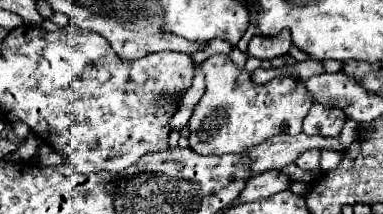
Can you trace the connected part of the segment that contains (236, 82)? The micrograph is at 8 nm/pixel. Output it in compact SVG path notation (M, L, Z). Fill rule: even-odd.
M211 55L205 59L203 73L207 91L189 119L193 151L201 155L245 153L269 137L301 133L301 123L313 105L313 97L301 79L275 77L265 85L255 85L249 73L237 69L229 55Z

